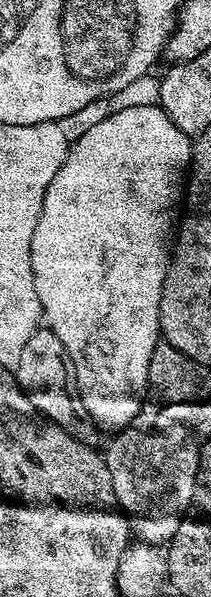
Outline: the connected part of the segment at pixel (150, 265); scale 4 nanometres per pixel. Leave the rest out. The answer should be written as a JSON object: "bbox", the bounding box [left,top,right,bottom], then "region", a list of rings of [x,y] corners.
{"bbox":[30,104,193,432],"region":[[[158,104],[152,106],[124,106],[121,110],[116,110],[113,114],[108,114],[105,118],[100,118],[80,139],[73,141],[68,147],[68,155],[62,164],[62,168],[58,168],[58,172],[54,176],[54,180],[50,180],[50,184],[46,188],[46,196],[42,204],[42,216],[38,216],[38,228],[34,228],[34,240],[30,240],[30,262],[34,268],[34,288],[38,291],[38,300],[40,301],[40,312],[43,321],[46,323],[47,329],[54,332],[54,336],[58,336],[58,340],[62,340],[62,344],[66,344],[66,352],[70,359],[70,369],[74,375],[76,389],[82,400],[82,404],[86,408],[86,412],[90,412],[90,416],[95,420],[96,425],[103,428],[105,431],[119,432],[125,426],[136,419],[142,409],[142,403],[145,401],[146,391],[148,388],[148,369],[150,368],[150,356],[154,356],[154,348],[156,343],[161,341],[162,335],[160,332],[160,301],[162,300],[162,288],[166,280],[166,272],[168,271],[168,259],[170,257],[170,243],[174,238],[174,219],[178,214],[178,207],[182,202],[182,195],[186,190],[186,175],[190,170],[192,160],[192,144],[193,139],[182,132],[182,128],[178,128],[178,124],[174,124],[174,120],[170,120],[170,116]]]}

